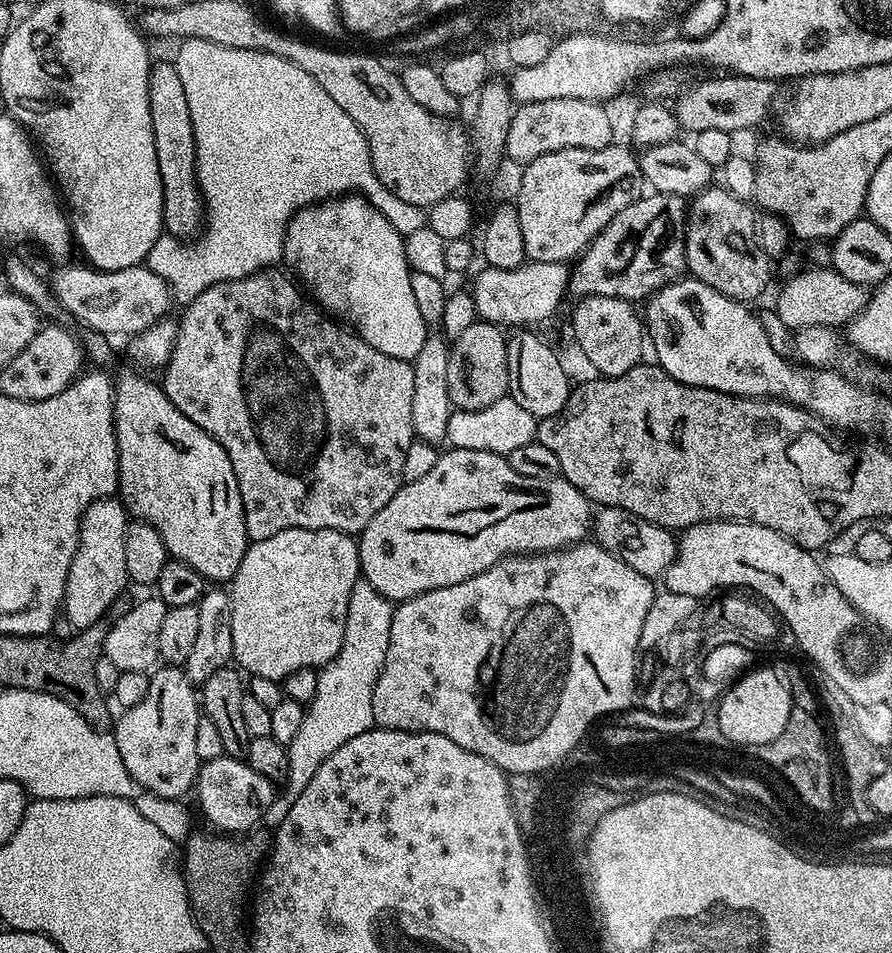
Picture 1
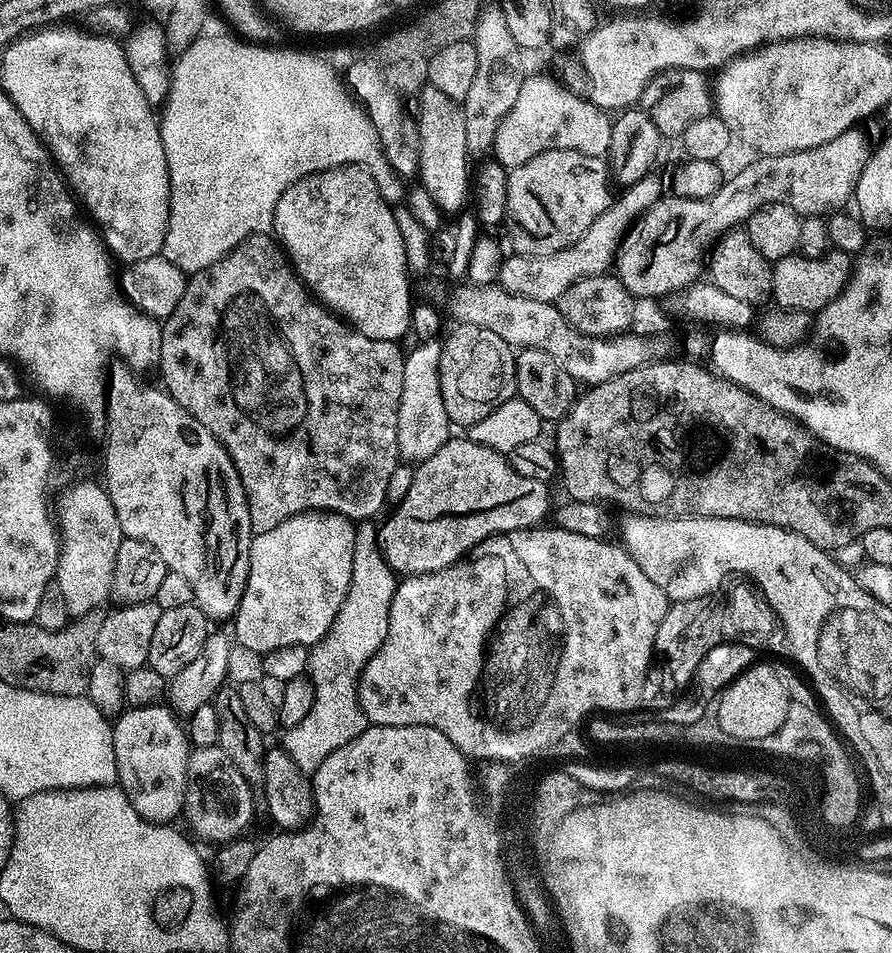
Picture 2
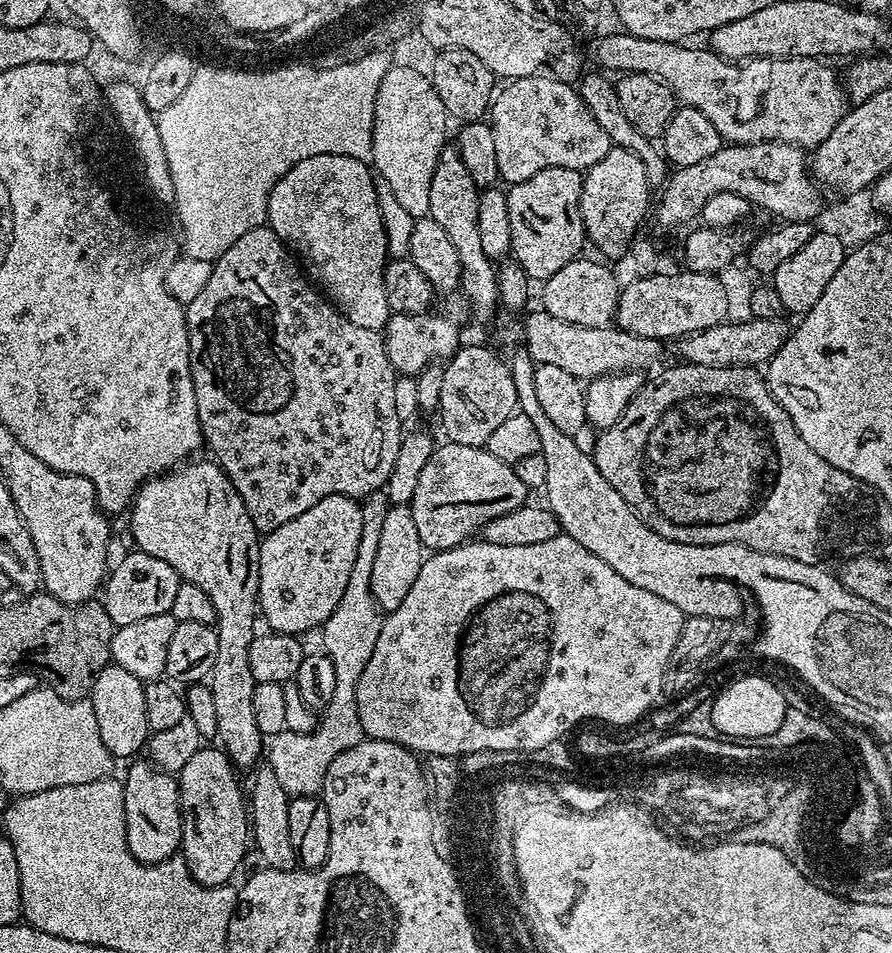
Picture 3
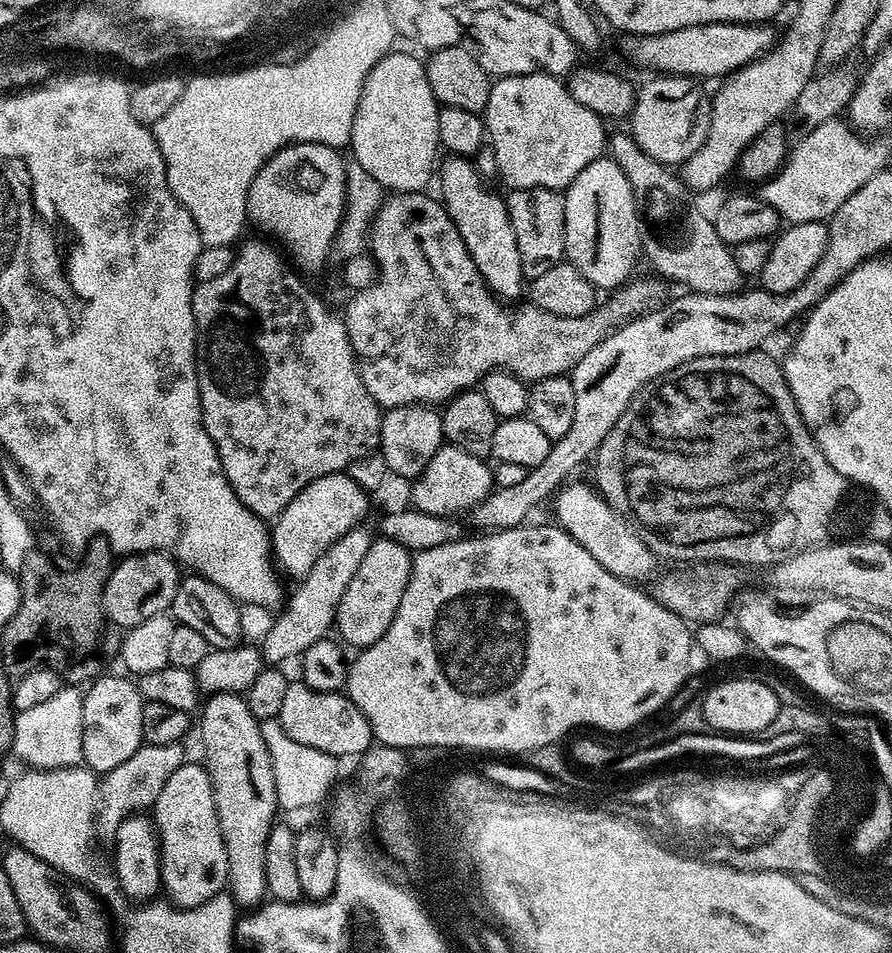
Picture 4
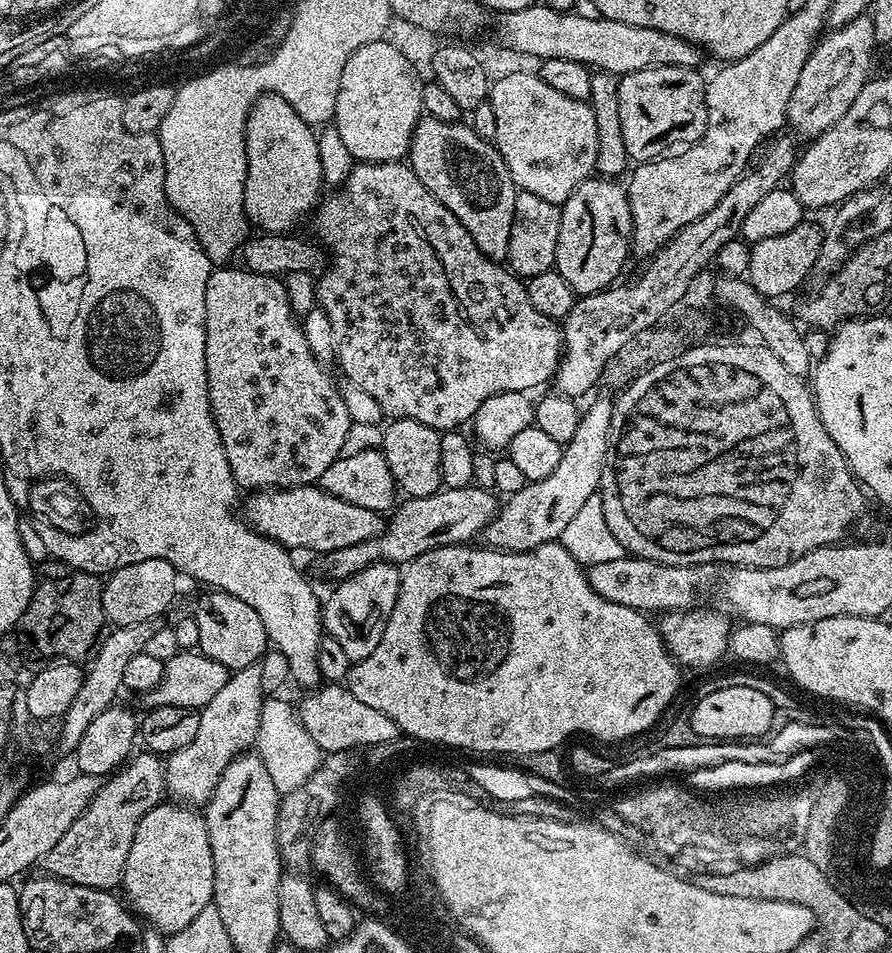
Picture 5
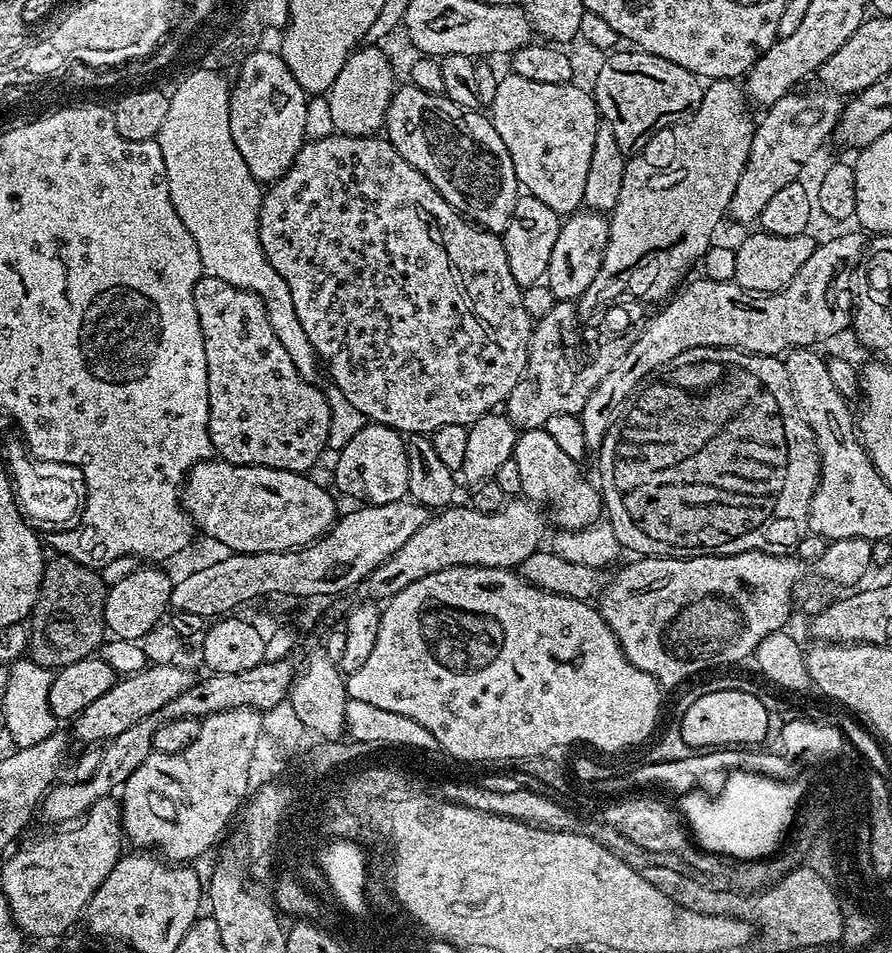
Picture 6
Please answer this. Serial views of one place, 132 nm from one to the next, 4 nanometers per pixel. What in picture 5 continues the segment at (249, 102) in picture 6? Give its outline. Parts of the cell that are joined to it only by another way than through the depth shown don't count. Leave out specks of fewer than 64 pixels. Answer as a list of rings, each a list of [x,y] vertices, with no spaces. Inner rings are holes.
[[[261,94],[253,100],[252,109],[248,112],[248,121],[244,131],[246,146],[246,162],[248,177],[244,183],[244,215],[248,217],[249,225],[260,227],[261,233],[288,234],[293,231],[295,224],[309,219],[321,199],[320,187],[325,187],[322,161],[319,158],[319,142],[313,125],[305,122],[286,102],[286,98],[275,94]]]

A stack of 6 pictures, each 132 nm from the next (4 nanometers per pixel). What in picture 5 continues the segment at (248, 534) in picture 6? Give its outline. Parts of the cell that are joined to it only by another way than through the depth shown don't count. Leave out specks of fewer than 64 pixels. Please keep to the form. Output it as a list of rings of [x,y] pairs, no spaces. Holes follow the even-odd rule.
[[[319,486],[303,488],[278,488],[275,490],[256,490],[242,504],[242,516],[255,532],[277,540],[289,550],[309,548],[312,552],[331,554],[346,546],[356,546],[358,542],[372,540],[384,531],[385,517],[366,506],[354,506],[334,494],[325,492]]]

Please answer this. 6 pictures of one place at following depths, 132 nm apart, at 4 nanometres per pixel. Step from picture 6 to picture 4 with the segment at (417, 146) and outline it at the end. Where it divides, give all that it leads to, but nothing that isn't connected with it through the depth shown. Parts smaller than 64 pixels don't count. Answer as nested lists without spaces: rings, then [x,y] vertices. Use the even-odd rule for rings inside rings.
[[[449,155],[447,159],[438,168],[438,196],[448,211],[448,217],[454,222],[488,289],[505,302],[519,301],[520,291],[523,288],[525,291],[526,284],[522,258],[518,254],[518,238],[514,238],[514,226],[508,217],[505,197],[488,189],[491,187],[479,176],[471,159],[454,155]]]

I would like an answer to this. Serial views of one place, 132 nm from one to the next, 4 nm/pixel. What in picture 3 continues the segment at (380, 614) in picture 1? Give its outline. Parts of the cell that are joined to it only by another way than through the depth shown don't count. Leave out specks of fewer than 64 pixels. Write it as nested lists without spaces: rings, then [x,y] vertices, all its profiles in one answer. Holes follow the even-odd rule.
[[[362,526],[354,566],[348,575],[348,585],[338,606],[322,626],[322,633],[324,632],[322,652],[334,664],[334,678],[336,679],[332,699],[323,709],[324,717],[319,717],[318,723],[310,732],[301,734],[280,730],[276,733],[273,731],[267,737],[267,767],[272,769],[274,778],[278,778],[278,782],[289,797],[316,796],[324,787],[324,771],[335,756],[365,739],[364,727],[356,713],[354,697],[358,678],[374,650],[374,642],[378,642],[380,633],[378,616],[376,620],[378,609],[370,590],[370,570],[374,562],[374,550],[378,546],[379,533],[380,530],[366,530],[366,526]]]

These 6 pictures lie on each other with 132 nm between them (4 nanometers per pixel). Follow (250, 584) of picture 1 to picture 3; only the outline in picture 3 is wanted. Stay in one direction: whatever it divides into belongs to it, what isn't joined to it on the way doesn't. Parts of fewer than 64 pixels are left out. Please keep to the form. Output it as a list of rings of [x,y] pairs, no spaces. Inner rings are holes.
[[[323,496],[318,502],[314,502],[314,506],[310,506],[302,514],[298,514],[298,518],[294,518],[290,522],[286,522],[282,526],[278,526],[272,532],[267,533],[263,537],[264,540],[259,541],[258,551],[254,556],[254,596],[260,599],[260,612],[264,615],[267,626],[273,632],[282,632],[285,634],[301,634],[300,632],[308,632],[311,628],[319,629],[330,618],[330,614],[338,606],[338,602],[342,598],[342,594],[348,585],[348,575],[354,566],[354,558],[358,550],[358,542],[362,532],[362,514],[360,513],[361,505],[357,503],[351,496]]]

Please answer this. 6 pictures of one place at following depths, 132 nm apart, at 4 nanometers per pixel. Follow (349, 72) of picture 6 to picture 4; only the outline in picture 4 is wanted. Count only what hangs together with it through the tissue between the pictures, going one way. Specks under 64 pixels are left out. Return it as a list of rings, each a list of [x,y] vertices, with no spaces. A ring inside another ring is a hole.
[[[399,50],[389,52],[368,71],[368,77],[358,102],[358,110],[354,114],[352,123],[351,159],[362,166],[362,169],[366,170],[366,173],[376,179],[389,193],[424,192],[431,180],[433,183],[434,169],[438,164],[436,152],[441,151],[438,138],[440,109],[441,105],[436,95],[430,90],[425,61],[411,56],[408,52],[399,52]]]

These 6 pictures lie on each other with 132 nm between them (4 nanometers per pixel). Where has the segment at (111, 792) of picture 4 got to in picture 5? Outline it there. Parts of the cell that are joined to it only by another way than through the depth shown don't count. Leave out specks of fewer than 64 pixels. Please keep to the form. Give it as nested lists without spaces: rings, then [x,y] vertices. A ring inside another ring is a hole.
[[[147,750],[141,753],[141,756],[133,755],[126,766],[101,783],[92,805],[76,819],[70,830],[66,830],[66,834],[62,834],[58,846],[44,857],[43,867],[48,867],[45,869],[51,875],[82,886],[109,890],[123,881],[130,842],[134,842],[134,830],[149,810],[161,803],[166,792],[164,760]]]

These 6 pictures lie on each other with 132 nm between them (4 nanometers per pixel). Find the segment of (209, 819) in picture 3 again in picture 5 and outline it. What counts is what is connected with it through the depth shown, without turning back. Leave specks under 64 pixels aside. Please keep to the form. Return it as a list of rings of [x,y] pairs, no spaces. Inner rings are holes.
[[[161,802],[149,810],[142,822],[138,822],[134,842],[130,842],[130,854],[126,858],[123,888],[123,899],[130,905],[131,911],[137,917],[144,916],[145,925],[165,934],[186,930],[186,926],[190,926],[202,910],[209,908],[214,894],[214,854],[210,854],[206,822],[195,807],[180,802]]]

